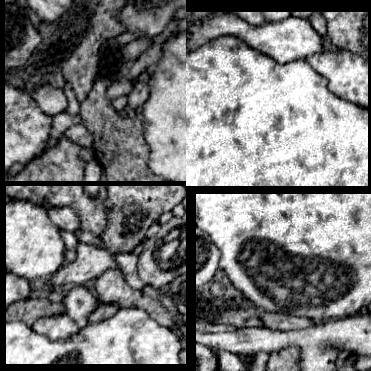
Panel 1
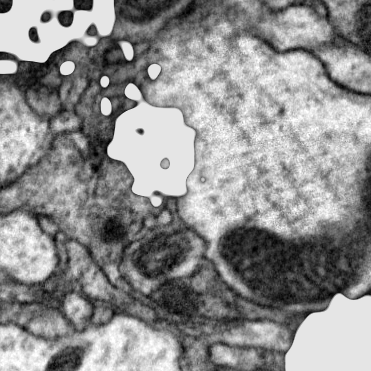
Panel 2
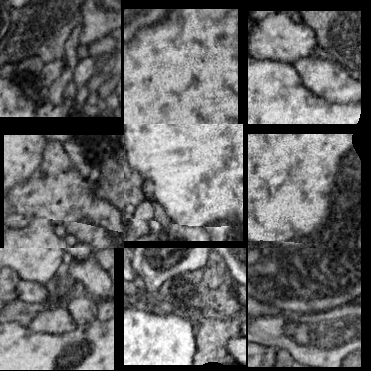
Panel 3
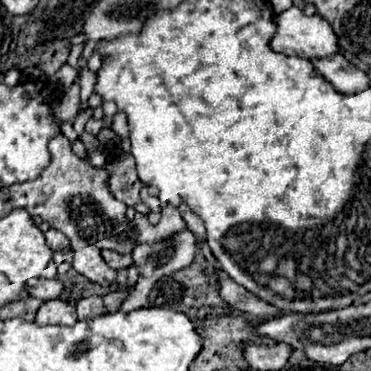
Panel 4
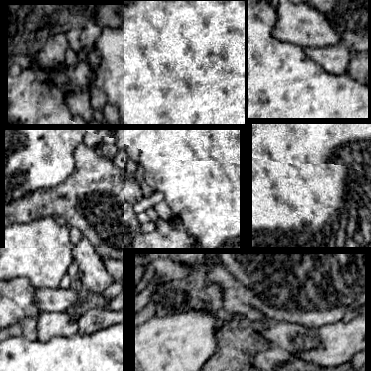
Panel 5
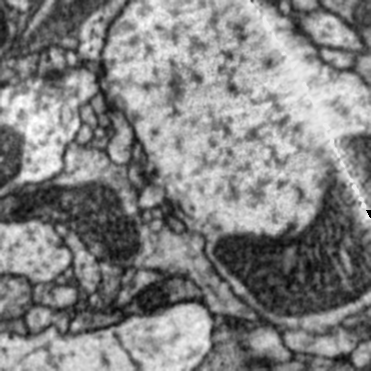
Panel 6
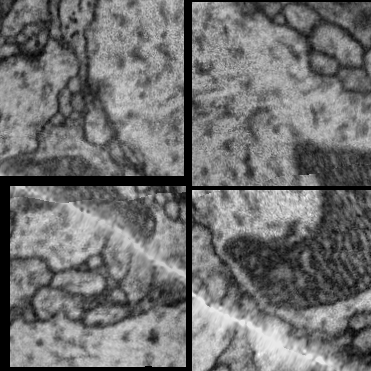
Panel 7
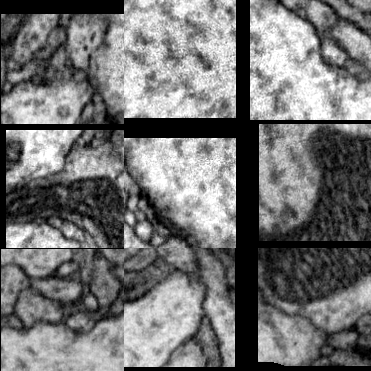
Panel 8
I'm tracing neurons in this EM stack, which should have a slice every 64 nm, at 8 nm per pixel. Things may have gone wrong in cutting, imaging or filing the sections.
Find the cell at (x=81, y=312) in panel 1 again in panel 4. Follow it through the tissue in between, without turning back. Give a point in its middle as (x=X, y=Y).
(x=92, y=307)

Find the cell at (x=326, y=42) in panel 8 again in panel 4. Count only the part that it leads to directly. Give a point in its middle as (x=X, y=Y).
(x=347, y=78)

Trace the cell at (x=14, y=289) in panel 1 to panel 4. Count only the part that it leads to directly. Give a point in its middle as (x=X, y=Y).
(x=42, y=289)

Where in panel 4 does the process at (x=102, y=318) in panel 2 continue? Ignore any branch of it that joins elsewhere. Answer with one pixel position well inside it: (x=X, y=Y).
(x=114, y=301)

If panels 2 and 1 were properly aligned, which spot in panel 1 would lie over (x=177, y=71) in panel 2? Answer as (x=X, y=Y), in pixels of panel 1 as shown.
(x=183, y=68)

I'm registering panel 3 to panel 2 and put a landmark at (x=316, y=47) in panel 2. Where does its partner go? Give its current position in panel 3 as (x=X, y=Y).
(x=292, y=57)

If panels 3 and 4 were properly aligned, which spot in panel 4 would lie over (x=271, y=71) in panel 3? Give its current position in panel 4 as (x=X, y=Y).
(x=286, y=65)

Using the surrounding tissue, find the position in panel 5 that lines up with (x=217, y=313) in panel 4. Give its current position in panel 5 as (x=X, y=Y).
(x=224, y=319)

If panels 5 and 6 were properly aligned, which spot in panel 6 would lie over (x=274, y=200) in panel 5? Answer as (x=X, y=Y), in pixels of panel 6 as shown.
(x=261, y=204)

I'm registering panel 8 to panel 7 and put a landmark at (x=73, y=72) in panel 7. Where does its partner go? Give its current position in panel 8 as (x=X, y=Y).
(x=87, y=98)

